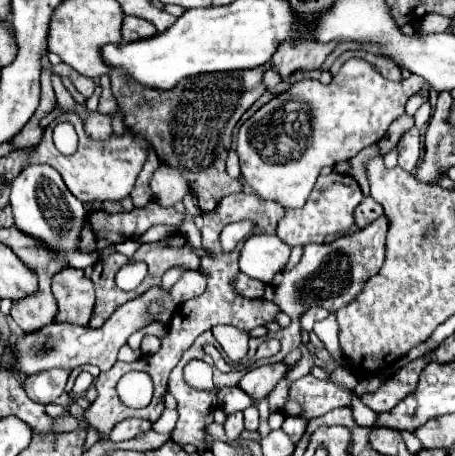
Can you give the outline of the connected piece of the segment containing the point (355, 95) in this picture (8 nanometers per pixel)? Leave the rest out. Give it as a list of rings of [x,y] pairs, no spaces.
[[[350,58],[330,84],[322,84],[314,78],[298,80],[290,86],[290,90],[274,96],[240,126],[236,152],[242,168],[242,182],[248,184],[256,196],[260,196],[260,200],[272,200],[284,208],[300,208],[306,204],[320,170],[324,166],[334,166],[340,160],[350,160],[362,148],[376,144],[386,134],[388,126],[404,114],[406,100],[422,86],[424,80],[414,74],[402,78],[400,82],[392,82],[364,58]]]

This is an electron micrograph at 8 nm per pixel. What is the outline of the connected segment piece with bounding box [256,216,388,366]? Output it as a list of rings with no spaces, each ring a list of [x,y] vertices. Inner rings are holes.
[[[380,216],[370,226],[366,226],[360,232],[342,236],[330,244],[306,244],[300,262],[292,270],[282,270],[274,276],[274,284],[270,282],[266,286],[264,298],[274,300],[282,312],[286,312],[291,318],[288,327],[282,328],[276,338],[280,340],[280,352],[276,356],[260,359],[256,366],[273,364],[284,360],[284,356],[295,348],[298,348],[302,340],[302,328],[300,328],[300,316],[310,306],[324,306],[326,310],[338,310],[346,304],[350,304],[358,292],[364,288],[366,280],[374,276],[382,264],[384,264],[384,240],[386,240],[388,222],[386,216]]]

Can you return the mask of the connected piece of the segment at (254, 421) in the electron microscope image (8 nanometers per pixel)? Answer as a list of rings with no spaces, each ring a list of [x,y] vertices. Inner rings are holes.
[[[250,406],[244,410],[244,426],[246,430],[258,430],[258,408]]]

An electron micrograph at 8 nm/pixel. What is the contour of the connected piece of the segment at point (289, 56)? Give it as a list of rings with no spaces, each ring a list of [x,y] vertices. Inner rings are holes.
[[[302,40],[302,44],[282,44],[282,48],[272,56],[272,64],[278,68],[282,78],[288,78],[296,70],[320,68],[336,46],[338,42],[310,44],[310,40]]]

